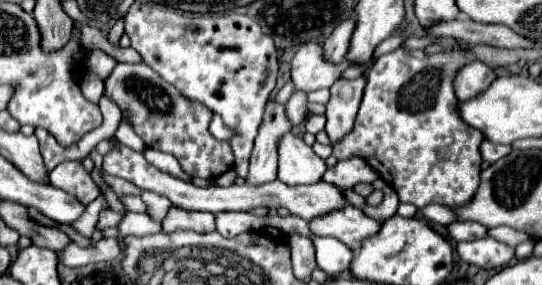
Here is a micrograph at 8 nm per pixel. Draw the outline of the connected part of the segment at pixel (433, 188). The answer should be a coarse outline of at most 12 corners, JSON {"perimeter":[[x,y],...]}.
{"perimeter":[[461,42],[369,70],[359,156],[399,196],[465,206],[483,134],[459,118]]}

